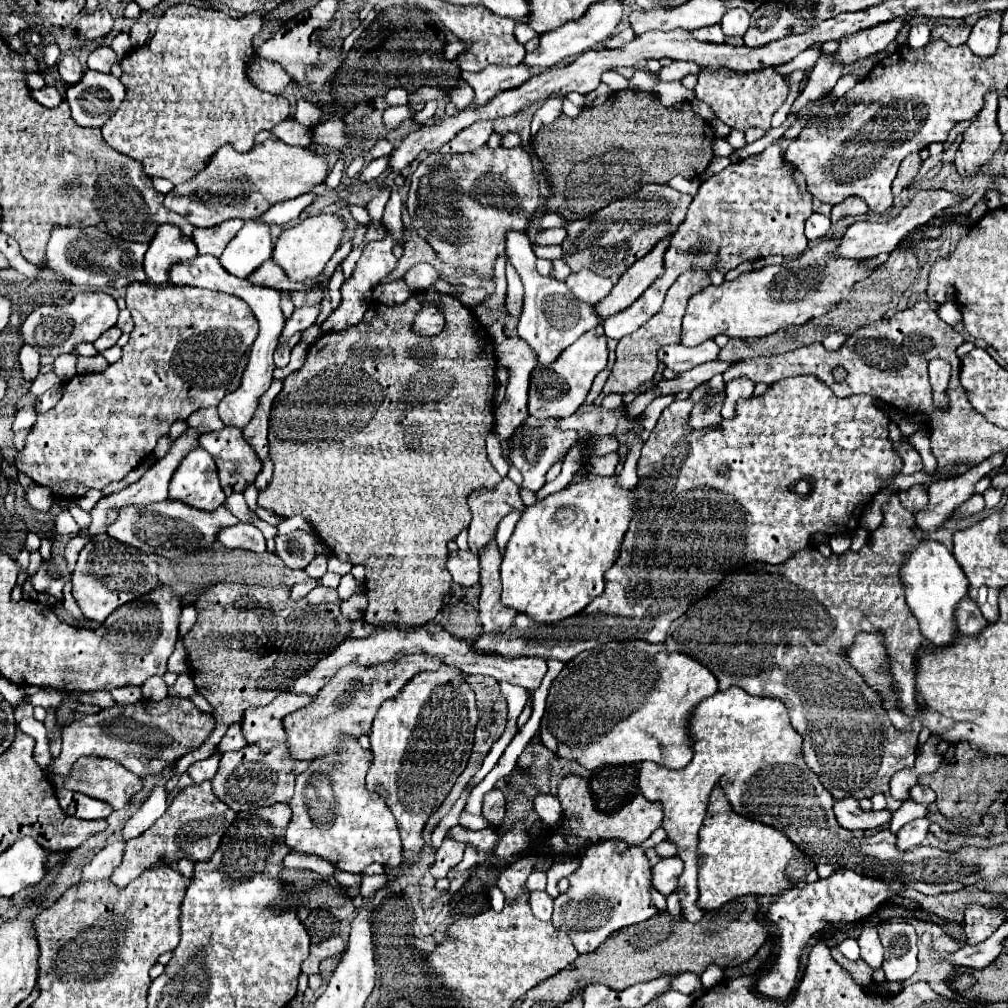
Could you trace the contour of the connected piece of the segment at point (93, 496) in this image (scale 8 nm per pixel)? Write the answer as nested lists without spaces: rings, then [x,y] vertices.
[[[97,489],[87,491],[87,493],[79,499],[79,505],[81,505],[85,511],[89,511],[89,509],[93,509],[93,505],[95,505],[101,497],[103,497],[103,491],[97,491]]]

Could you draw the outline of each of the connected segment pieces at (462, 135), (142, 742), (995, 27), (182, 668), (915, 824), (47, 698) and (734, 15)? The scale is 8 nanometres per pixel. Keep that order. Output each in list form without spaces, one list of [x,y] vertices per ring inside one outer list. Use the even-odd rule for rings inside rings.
[[[473,123],[471,127],[459,131],[447,145],[441,147],[441,153],[463,153],[473,151],[487,143],[489,135],[493,133],[493,123]]]
[[[165,697],[163,701],[137,701],[129,705],[113,705],[101,709],[95,715],[85,715],[63,727],[63,749],[59,757],[53,757],[49,773],[67,775],[71,763],[81,755],[97,755],[115,759],[131,773],[145,777],[161,773],[171,761],[177,761],[185,753],[197,749],[211,733],[215,721],[213,715],[203,713],[189,697]]]
[[[989,13],[977,19],[977,23],[971,29],[971,37],[967,45],[975,55],[991,57],[997,49],[999,35],[1001,35],[1001,13]]]
[[[178,638],[175,651],[169,657],[167,669],[173,671],[173,673],[189,673],[189,663],[187,663],[187,653],[185,653],[183,638]]]
[[[913,819],[897,833],[897,847],[901,851],[907,851],[911,847],[921,845],[927,831],[929,831],[929,819]]]
[[[41,687],[37,695],[27,696],[17,707],[24,708],[27,705],[31,705],[33,707],[45,707],[45,709],[57,709],[59,703],[61,703],[61,693],[59,693],[59,691],[55,691],[55,689],[51,689],[51,687],[47,687],[47,689]]]
[[[729,9],[725,17],[721,19],[723,33],[733,35],[733,37],[743,37],[749,29],[749,19],[751,15],[745,9]]]

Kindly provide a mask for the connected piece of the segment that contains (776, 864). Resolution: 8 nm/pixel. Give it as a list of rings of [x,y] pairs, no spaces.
[[[717,785],[709,797],[707,815],[699,829],[699,907],[719,909],[741,895],[777,895],[793,885],[815,881],[815,863],[781,831],[733,811],[725,791]]]

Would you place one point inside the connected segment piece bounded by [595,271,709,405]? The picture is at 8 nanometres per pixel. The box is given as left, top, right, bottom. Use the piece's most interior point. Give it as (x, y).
(636, 362)

